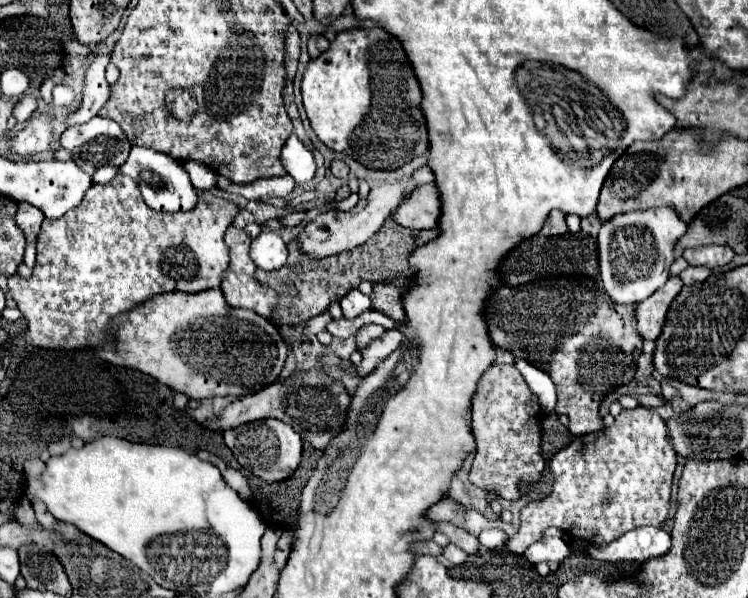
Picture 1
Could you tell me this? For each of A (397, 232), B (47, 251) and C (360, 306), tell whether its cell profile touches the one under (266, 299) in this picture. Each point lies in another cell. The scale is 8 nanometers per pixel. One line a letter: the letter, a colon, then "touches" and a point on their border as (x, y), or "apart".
A: touches (278, 297)
B: touches (229, 254)
C: apart

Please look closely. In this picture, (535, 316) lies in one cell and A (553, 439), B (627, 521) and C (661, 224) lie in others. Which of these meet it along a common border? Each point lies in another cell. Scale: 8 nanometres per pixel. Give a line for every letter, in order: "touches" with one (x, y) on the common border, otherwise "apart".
A: touches (569, 431)
B: touches (589, 433)
C: touches (606, 293)

